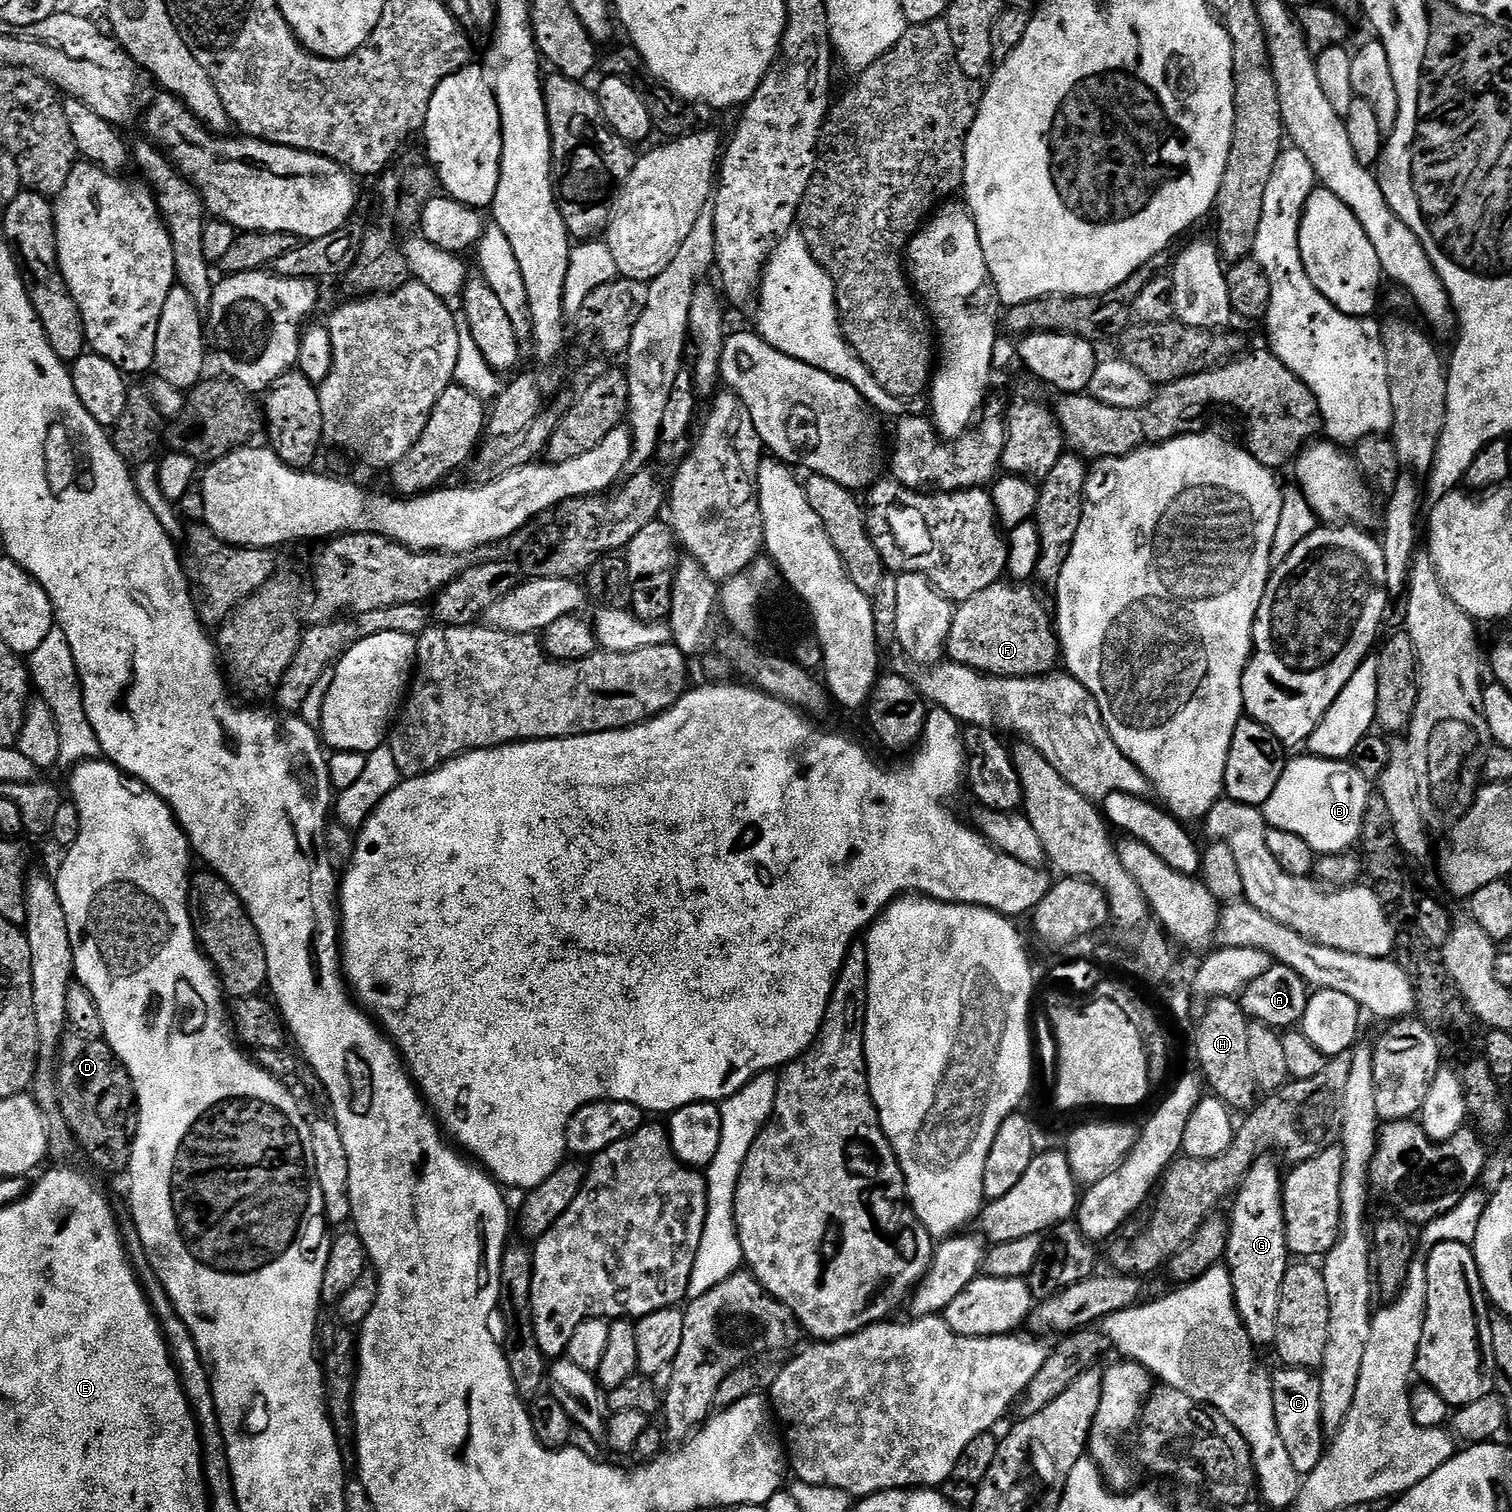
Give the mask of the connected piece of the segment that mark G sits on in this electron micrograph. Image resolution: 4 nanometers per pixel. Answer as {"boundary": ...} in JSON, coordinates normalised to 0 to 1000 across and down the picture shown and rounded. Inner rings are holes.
{"boundary":[[[831,764],[816,789],[810,833],[816,851],[817,866],[828,888],[835,892],[837,889],[842,890],[844,886],[848,846],[853,835],[848,774],[840,765],[836,764]]]}

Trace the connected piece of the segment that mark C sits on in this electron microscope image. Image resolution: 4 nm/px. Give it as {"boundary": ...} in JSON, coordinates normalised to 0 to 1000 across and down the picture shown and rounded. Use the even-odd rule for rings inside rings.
{"boundary":[[[851,903],[846,905],[847,907],[842,907],[841,921],[843,922],[843,938],[845,940],[845,948],[848,954],[851,956],[851,960],[853,962],[853,965],[856,966],[856,972],[858,972],[860,977],[864,978],[872,970],[877,960],[877,948],[874,939],[874,927],[872,909],[870,907],[864,905],[853,905]]]}

